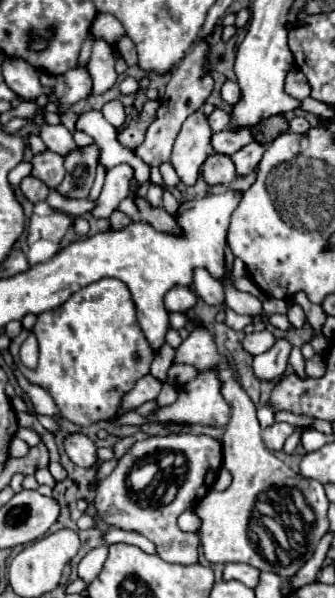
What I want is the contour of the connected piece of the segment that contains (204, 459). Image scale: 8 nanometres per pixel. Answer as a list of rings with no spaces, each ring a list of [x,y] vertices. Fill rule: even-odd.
[[[176,433],[176,435],[168,435],[168,437],[150,437],[146,441],[134,443],[132,449],[118,461],[112,475],[108,475],[104,481],[100,481],[94,503],[106,523],[110,523],[118,529],[136,531],[136,533],[148,537],[156,545],[158,557],[162,557],[164,561],[192,565],[198,561],[198,543],[188,543],[188,535],[178,529],[176,519],[182,511],[194,507],[210,491],[210,487],[216,481],[216,473],[218,473],[220,465],[222,465],[222,443],[210,435]],[[172,449],[180,449],[182,455],[186,457],[184,473],[178,477],[172,477],[168,481],[166,481],[166,475],[162,473],[146,491],[134,493],[130,489],[130,481],[128,481],[128,475],[134,469],[134,465],[142,463],[152,453],[162,453],[162,451],[172,451]]]

